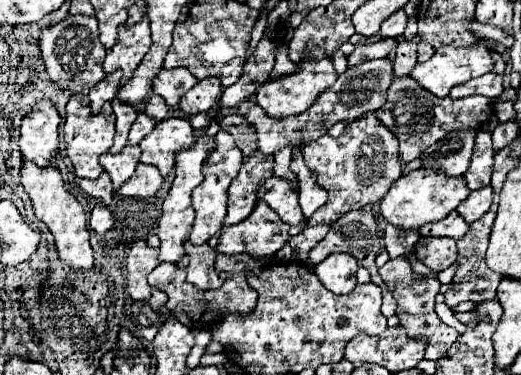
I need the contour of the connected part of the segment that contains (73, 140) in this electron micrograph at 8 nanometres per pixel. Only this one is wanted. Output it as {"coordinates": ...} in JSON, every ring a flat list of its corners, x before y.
{"coordinates":[[79,93,71,95,69,103,67,103,67,119,65,119,65,143,67,143,67,157,71,159,73,167,75,167,75,175,77,177,87,177,87,179,95,179,101,175,103,167,99,165,99,155,107,153,113,137,115,137,115,113,111,109,111,103,105,103,99,115,93,115,89,107,81,105,81,97]]}

